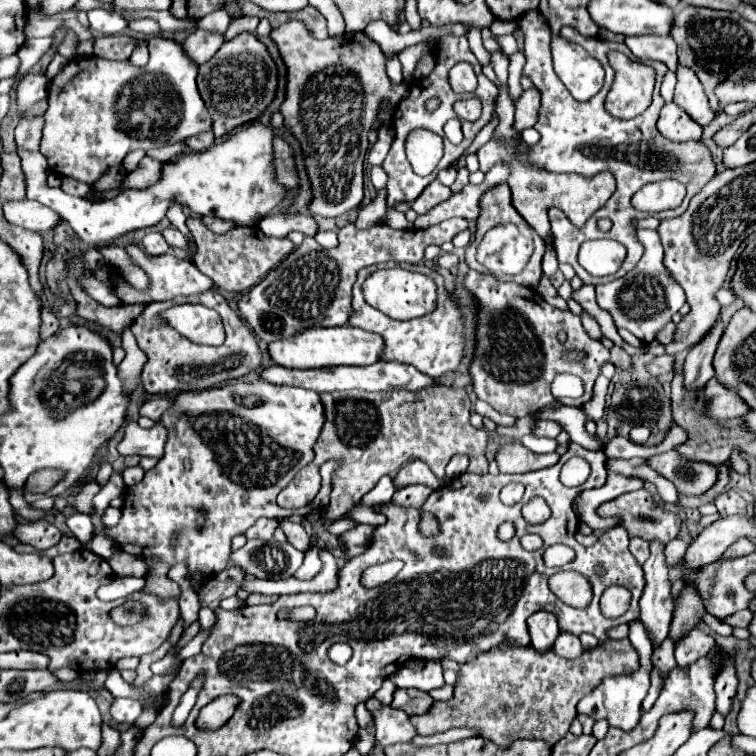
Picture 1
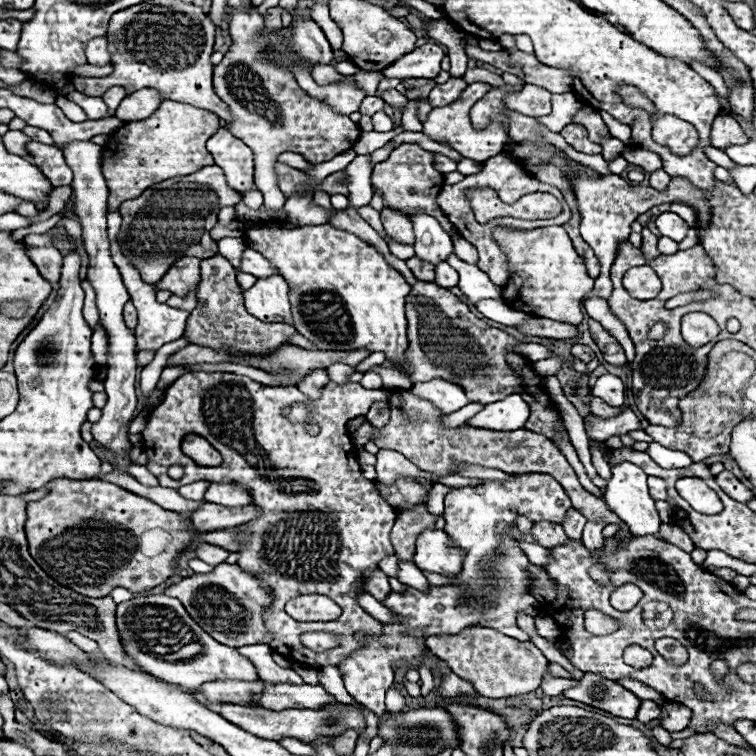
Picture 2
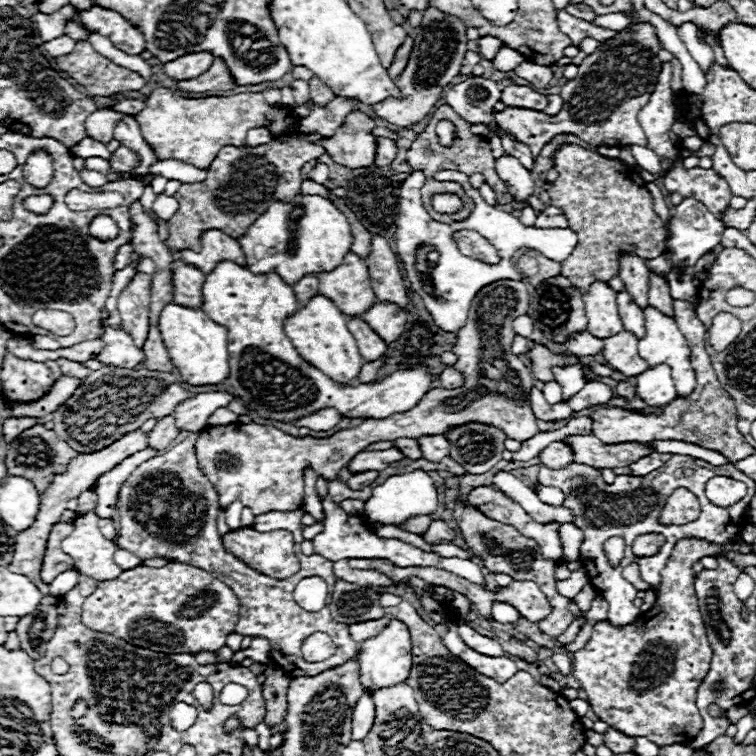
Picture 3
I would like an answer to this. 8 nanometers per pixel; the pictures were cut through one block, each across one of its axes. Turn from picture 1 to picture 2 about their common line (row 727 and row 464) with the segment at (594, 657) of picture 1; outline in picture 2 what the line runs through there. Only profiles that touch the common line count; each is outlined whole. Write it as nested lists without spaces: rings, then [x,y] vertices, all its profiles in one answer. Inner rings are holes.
[[[404,388],[392,390],[388,406],[390,406],[390,422],[376,432],[372,442],[376,442],[380,448],[390,448],[404,454],[420,470],[444,478],[454,474],[452,466],[468,464],[468,466],[502,470],[506,474],[528,474],[528,472],[550,474],[564,486],[573,507],[578,508],[586,518],[602,516],[606,518],[608,524],[620,522],[618,516],[606,508],[606,503],[602,499],[590,494],[581,486],[572,466],[546,436],[530,430],[514,430],[512,434],[508,434],[486,428],[474,428],[468,424],[456,428],[444,428],[442,426],[444,414],[432,402],[422,400],[414,396],[412,390],[404,390]]]

